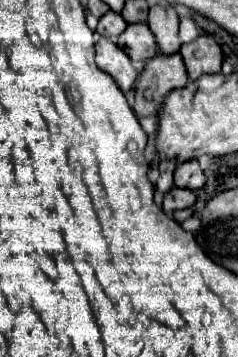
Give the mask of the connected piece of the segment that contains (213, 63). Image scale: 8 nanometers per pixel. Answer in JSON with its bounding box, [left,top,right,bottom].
[180,36,222,80]

